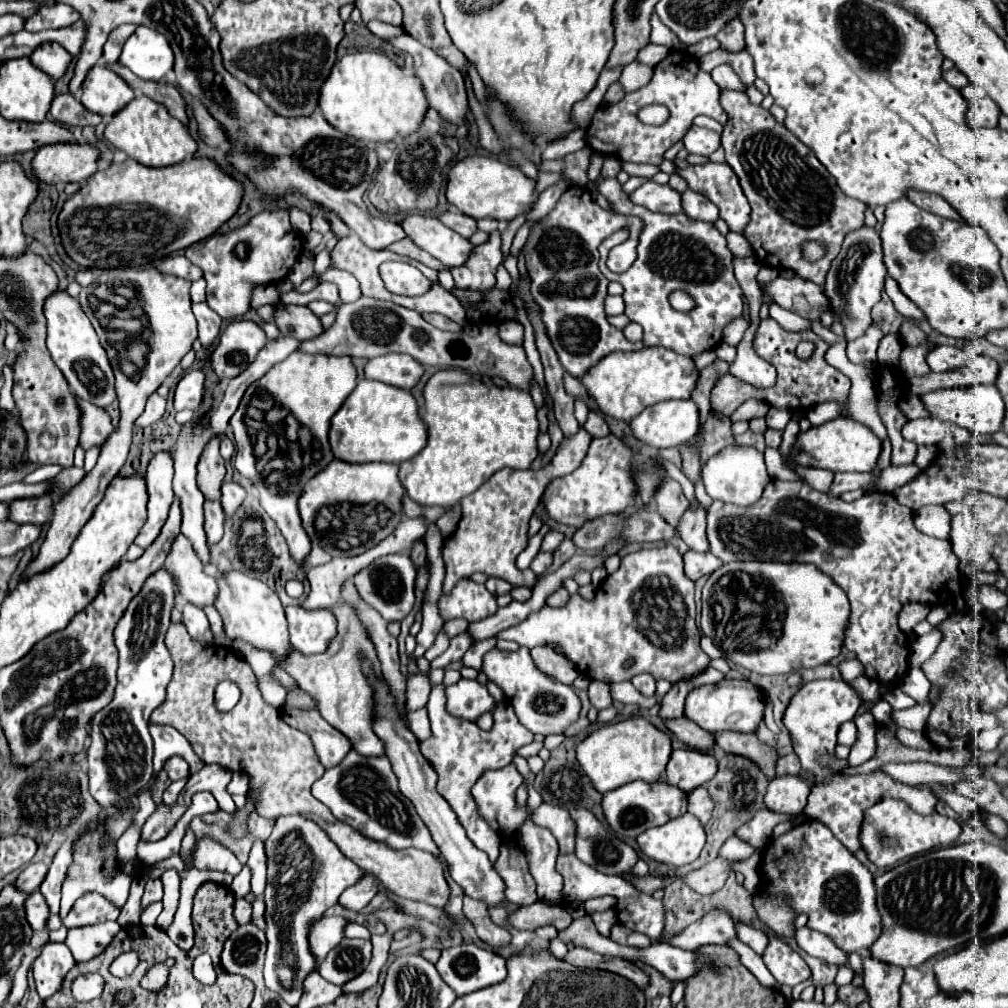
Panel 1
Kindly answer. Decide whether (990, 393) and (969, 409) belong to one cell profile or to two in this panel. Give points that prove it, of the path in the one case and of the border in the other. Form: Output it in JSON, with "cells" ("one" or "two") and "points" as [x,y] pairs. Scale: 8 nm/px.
{"cells":"one","points":[[979,404]]}

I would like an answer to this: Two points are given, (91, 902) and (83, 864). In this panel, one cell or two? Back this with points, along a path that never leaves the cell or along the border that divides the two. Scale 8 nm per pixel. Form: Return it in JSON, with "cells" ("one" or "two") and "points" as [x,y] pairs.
{"cells":"two","points":[[63,920],[71,913],[74,903],[82,895],[91,892],[99,893],[104,899],[107,899],[107,902],[110,902],[120,910]]}

